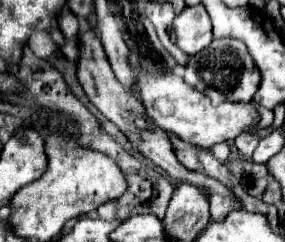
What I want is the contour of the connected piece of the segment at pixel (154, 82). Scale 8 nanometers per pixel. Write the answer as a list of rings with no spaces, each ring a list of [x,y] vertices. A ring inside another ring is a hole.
[[[136,64],[136,68],[140,72],[136,90],[142,98],[144,112],[146,112],[146,120],[142,120],[142,118],[136,120],[136,124],[140,128],[158,126],[162,130],[174,132],[180,140],[194,144],[194,146],[200,146],[200,148],[210,148],[218,142],[232,142],[244,130],[248,130],[248,128],[256,130],[258,128],[260,114],[250,102],[246,102],[246,104],[224,102],[220,106],[212,106],[208,96],[204,96],[196,88],[188,86],[180,74],[172,72],[168,76],[148,76],[138,64]]]

